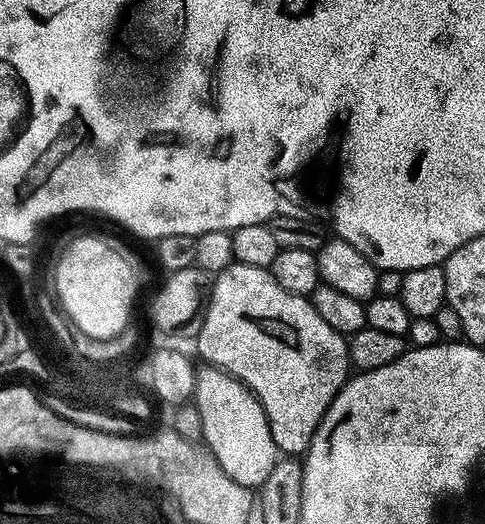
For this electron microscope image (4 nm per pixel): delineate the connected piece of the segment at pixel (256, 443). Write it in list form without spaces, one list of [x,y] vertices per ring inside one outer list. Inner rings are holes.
[[[200,366],[195,371],[194,403],[201,415],[203,443],[208,444],[209,450],[212,451],[211,459],[216,461],[234,482],[249,490],[259,490],[270,475],[270,470],[274,470],[278,459],[276,443],[274,438],[270,438],[270,426],[266,422],[262,406],[256,400],[256,395],[242,381],[234,379],[221,368]]]

